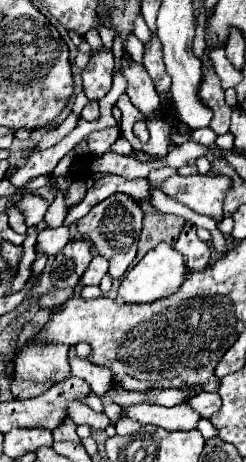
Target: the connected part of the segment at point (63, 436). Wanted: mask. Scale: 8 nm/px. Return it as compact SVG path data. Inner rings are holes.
M67 418L67 420L63 422L63 426L53 432L55 442L73 442L73 444L77 444L77 446L83 446L83 444L81 444L81 438L75 434L75 428L77 428L77 426L73 424L73 420Z

